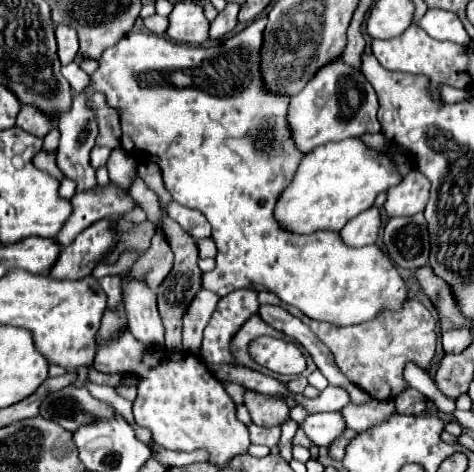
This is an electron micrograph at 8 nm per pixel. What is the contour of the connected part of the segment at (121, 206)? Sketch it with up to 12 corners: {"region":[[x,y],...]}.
{"region":[[112,183],[70,199],[72,215],[56,235],[62,247],[92,223],[136,205]]}

